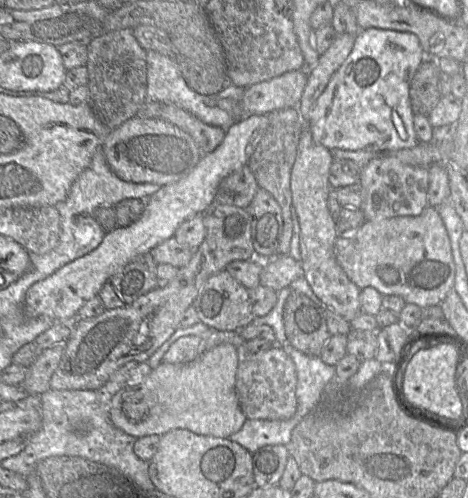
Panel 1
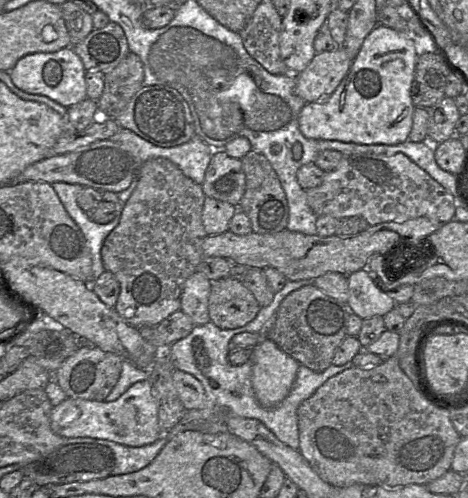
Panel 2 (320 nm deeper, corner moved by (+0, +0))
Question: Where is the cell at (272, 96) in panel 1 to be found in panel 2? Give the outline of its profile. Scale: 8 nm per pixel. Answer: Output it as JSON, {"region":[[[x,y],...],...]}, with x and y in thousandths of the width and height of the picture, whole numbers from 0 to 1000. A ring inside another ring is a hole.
{"region":[[[731,94],[673,106],[656,135],[630,151],[630,189],[650,205],[703,193],[739,153],[752,118]]]}

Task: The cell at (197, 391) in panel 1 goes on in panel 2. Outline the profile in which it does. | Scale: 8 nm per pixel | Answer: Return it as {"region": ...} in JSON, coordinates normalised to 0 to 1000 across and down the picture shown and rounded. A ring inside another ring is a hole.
{"region":[[[318,761],[286,769],[239,807],[143,797],[111,819],[107,855],[135,880],[197,878],[278,898],[325,892],[350,871],[340,855],[335,809]]]}

